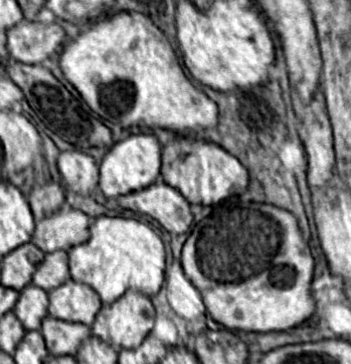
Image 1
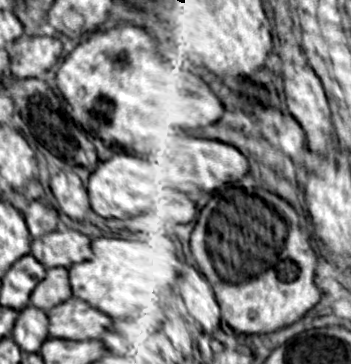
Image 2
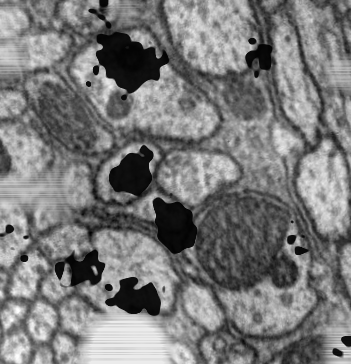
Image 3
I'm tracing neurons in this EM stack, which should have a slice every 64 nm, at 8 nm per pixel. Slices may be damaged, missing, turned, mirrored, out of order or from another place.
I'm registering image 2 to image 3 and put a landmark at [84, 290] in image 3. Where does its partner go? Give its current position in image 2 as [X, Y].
[82, 294]

